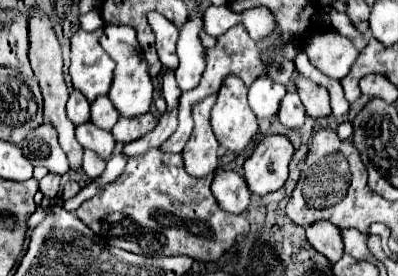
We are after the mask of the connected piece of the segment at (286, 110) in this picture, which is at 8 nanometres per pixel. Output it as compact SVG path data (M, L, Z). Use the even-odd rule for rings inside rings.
M288 93L282 99L280 111L278 111L278 121L286 127L286 129L300 129L306 121L306 111L302 107L302 101L296 93Z

